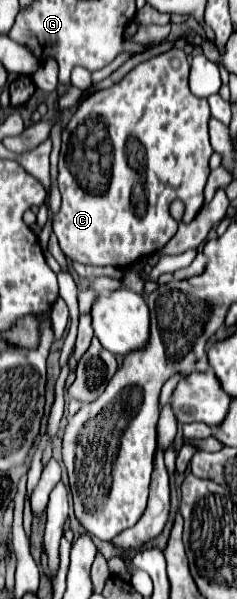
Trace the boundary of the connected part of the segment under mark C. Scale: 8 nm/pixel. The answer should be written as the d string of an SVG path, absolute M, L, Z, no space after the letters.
M169 49L165 53L159 53L147 61L141 61L137 67L133 67L119 83L115 83L109 89L101 89L95 95L91 95L87 101L83 101L75 115L71 117L71 121L65 125L63 129L63 143L61 143L61 153L59 153L59 191L61 191L61 209L59 213L53 217L53 231L59 239L61 251L65 253L65 257L69 257L71 261L77 263L85 263L85 265L111 265L117 269L127 269L133 263L137 263L137 259L145 259L157 251L161 251L169 239L177 233L177 221L171 217L169 213L169 205L175 199L181 199L185 203L185 215L183 215L183 223L191 223L195 219L195 215L199 213L199 209L205 203L205 183L209 177L209 157L213 153L211 143L209 143L209 135L207 135L207 121L209 121L209 105L207 99L199 99L189 91L189 63L187 63L187 55L183 53L183 49Z

